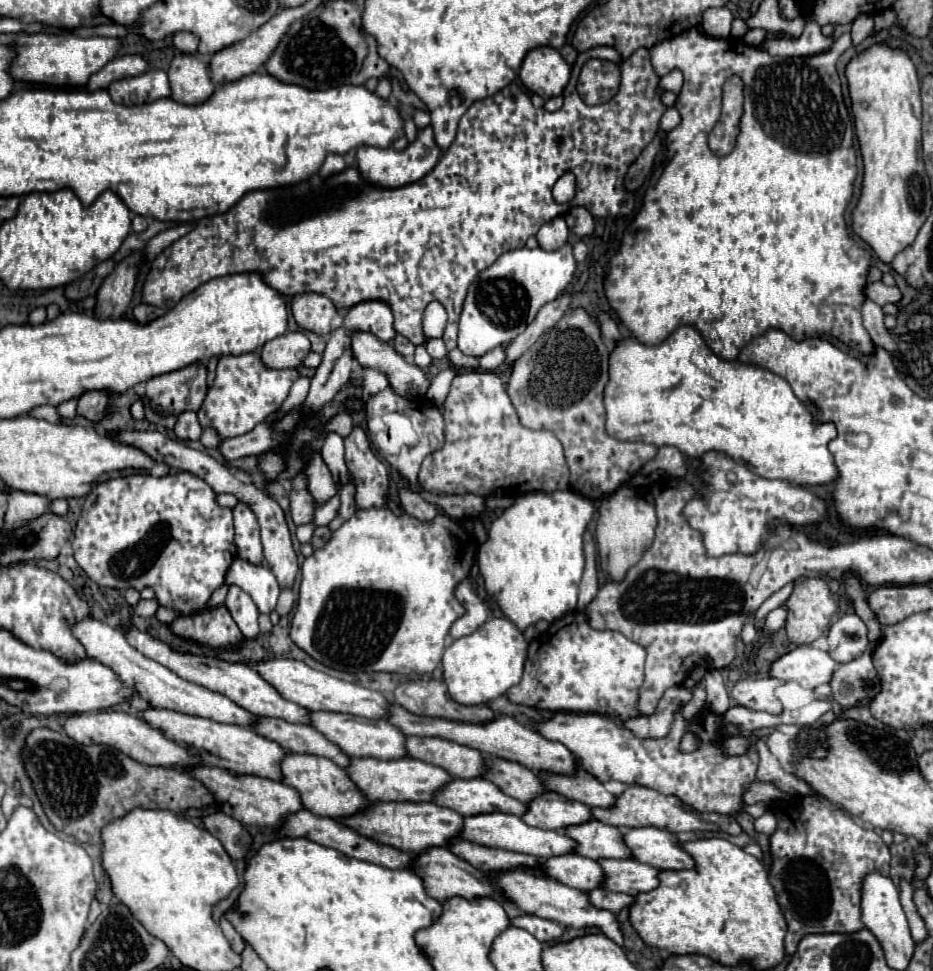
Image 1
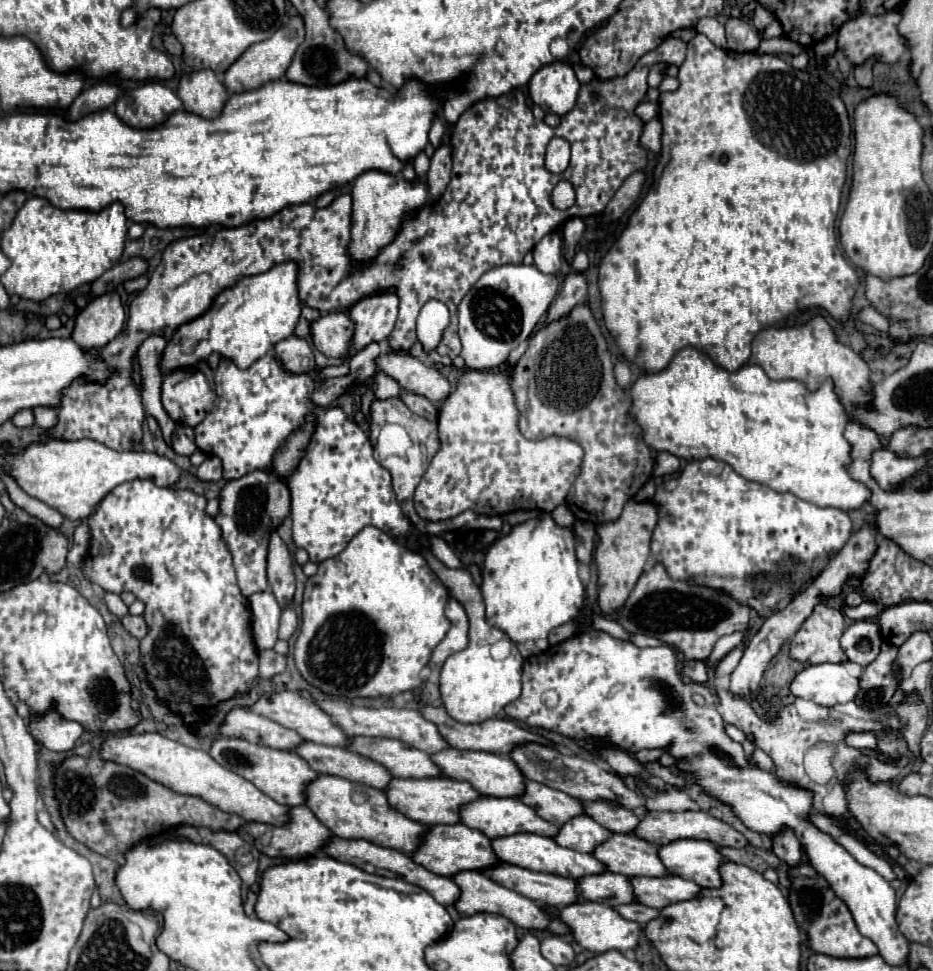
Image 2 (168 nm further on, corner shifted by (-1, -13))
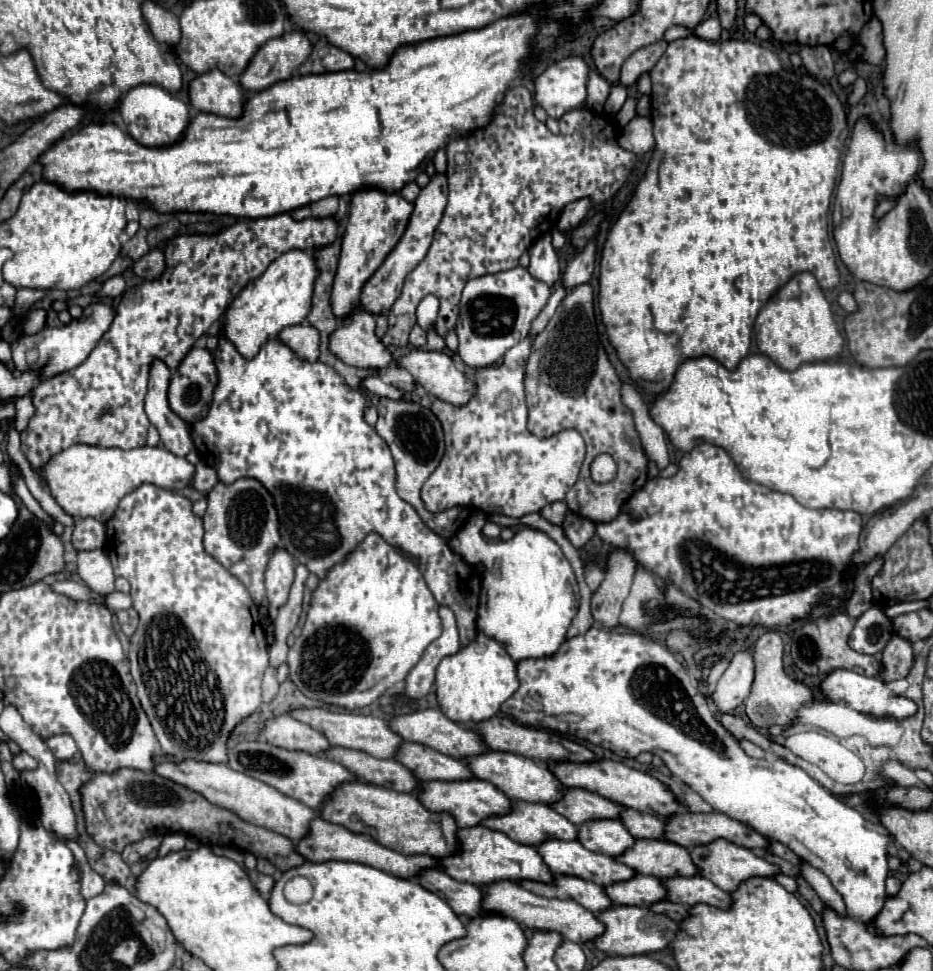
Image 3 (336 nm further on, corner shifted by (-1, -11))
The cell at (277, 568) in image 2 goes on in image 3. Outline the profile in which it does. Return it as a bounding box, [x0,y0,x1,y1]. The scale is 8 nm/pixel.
[266,550,294,612]

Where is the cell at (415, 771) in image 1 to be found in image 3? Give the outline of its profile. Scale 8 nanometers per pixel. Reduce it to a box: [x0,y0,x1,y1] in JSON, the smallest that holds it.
[418,778,512,828]

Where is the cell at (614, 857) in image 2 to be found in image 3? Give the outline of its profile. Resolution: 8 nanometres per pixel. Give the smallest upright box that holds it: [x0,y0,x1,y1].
[618,840,696,878]

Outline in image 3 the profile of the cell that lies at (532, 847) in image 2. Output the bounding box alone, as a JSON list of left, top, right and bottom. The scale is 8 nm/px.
[538,842,634,886]

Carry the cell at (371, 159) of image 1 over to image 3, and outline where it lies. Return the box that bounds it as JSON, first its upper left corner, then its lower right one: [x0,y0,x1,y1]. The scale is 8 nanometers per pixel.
[332,188,414,318]

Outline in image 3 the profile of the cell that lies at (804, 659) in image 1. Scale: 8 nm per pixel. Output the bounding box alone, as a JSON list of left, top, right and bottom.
[820,670,916,718]

